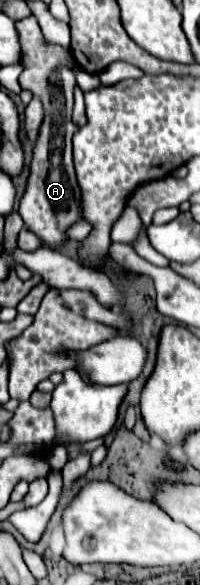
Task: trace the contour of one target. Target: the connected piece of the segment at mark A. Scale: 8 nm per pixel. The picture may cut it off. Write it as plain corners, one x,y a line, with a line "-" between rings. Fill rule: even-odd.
34,16
16,22
16,32
22,48
22,90
30,90
32,96
44,102
44,122
40,126
38,140
32,150
30,174
26,182
26,192
20,198
18,214
30,232
34,232
44,246
60,244
66,240
66,228
78,222
80,216
80,188
76,184
76,172
72,164
72,136
76,134
76,124
72,122
74,106
74,64
70,62
68,50
56,44
46,44
38,20

